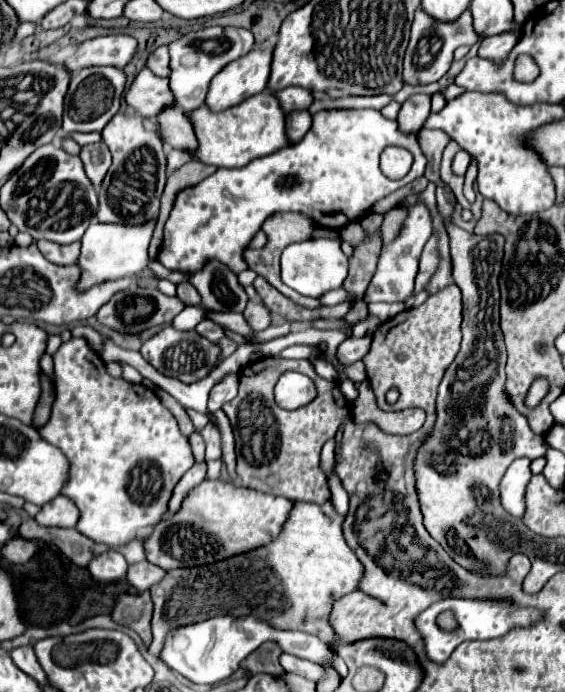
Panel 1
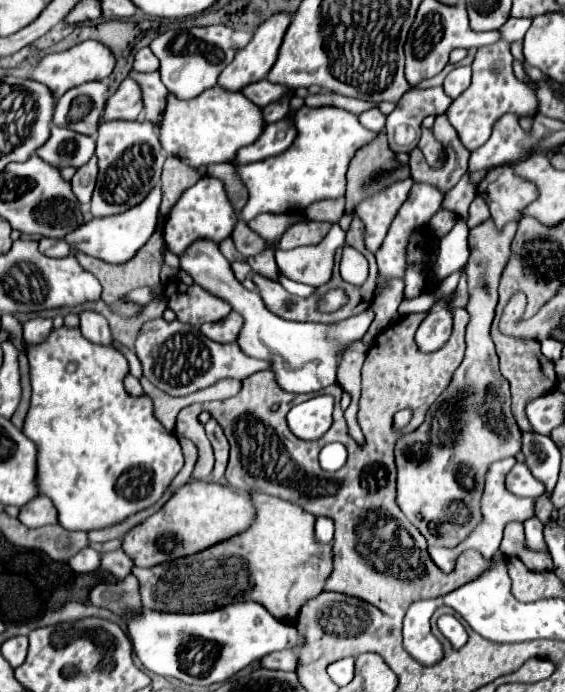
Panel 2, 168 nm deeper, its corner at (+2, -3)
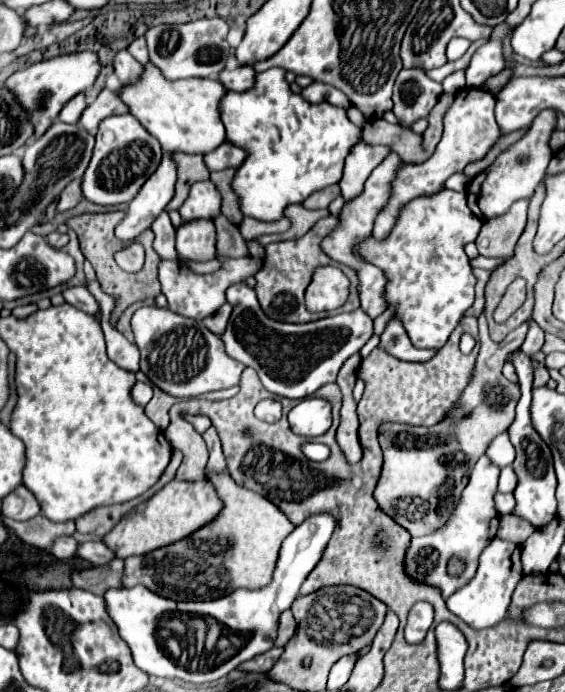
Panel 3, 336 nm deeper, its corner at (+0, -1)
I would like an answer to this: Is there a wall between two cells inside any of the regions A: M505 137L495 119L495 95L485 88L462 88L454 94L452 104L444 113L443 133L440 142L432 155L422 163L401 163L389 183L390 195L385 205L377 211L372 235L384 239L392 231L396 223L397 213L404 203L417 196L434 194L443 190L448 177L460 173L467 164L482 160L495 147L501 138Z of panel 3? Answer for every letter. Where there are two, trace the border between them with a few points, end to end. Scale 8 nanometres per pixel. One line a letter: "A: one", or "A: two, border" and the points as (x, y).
A: one

